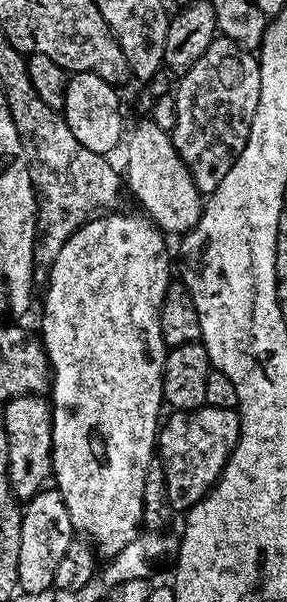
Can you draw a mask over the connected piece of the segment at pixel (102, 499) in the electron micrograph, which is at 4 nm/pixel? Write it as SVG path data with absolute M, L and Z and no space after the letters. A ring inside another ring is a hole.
M106 211L94 215L86 221L71 238L64 243L60 255L49 267L46 281L46 298L42 301L42 333L40 340L46 348L46 358L50 360L52 370L52 481L58 493L63 497L68 509L72 527L84 535L85 540L94 546L99 558L109 559L120 555L132 539L136 539L142 525L142 504L144 503L144 475L148 471L148 463L156 456L156 438L163 416L164 402L162 399L162 368L166 362L168 346L160 331L160 311L164 303L166 288L170 286L170 253L166 250L167 238L147 216L141 212L122 213L123 211Z

